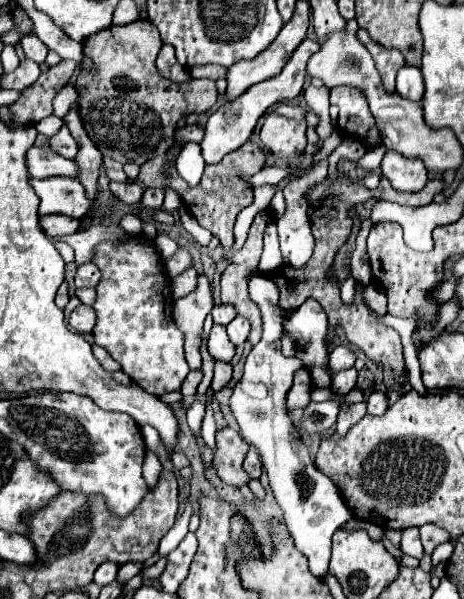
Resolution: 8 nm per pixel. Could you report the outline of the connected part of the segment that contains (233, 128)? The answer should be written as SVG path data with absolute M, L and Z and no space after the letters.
M306 38L296 50L294 54L290 56L288 64L284 66L284 70L274 76L274 78L268 78L264 82L258 82L254 86L250 86L242 96L226 102L224 106L220 106L216 112L210 114L206 126L204 126L204 138L200 142L202 146L202 156L206 158L206 164L218 164L228 152L240 148L252 134L258 118L276 102L288 102L288 100L294 100L300 92L302 92L302 86L304 86L304 78L306 78L306 64L308 64L308 58L320 50L320 42L318 40L310 40Z

